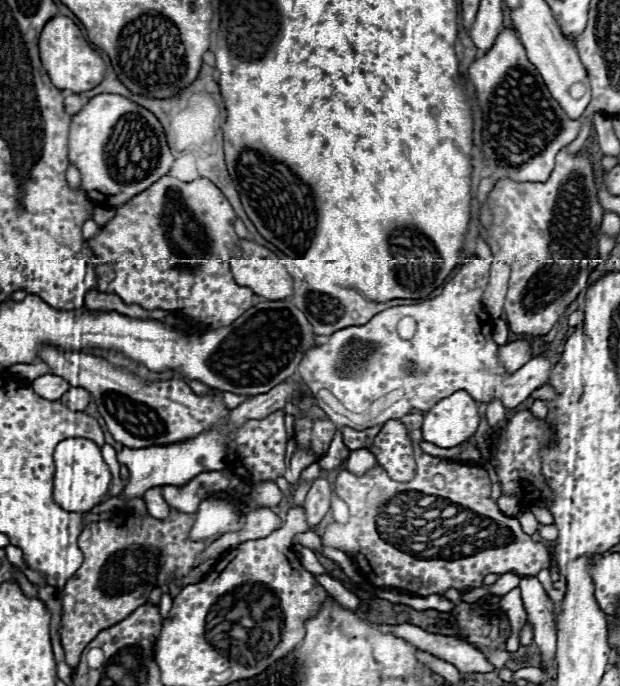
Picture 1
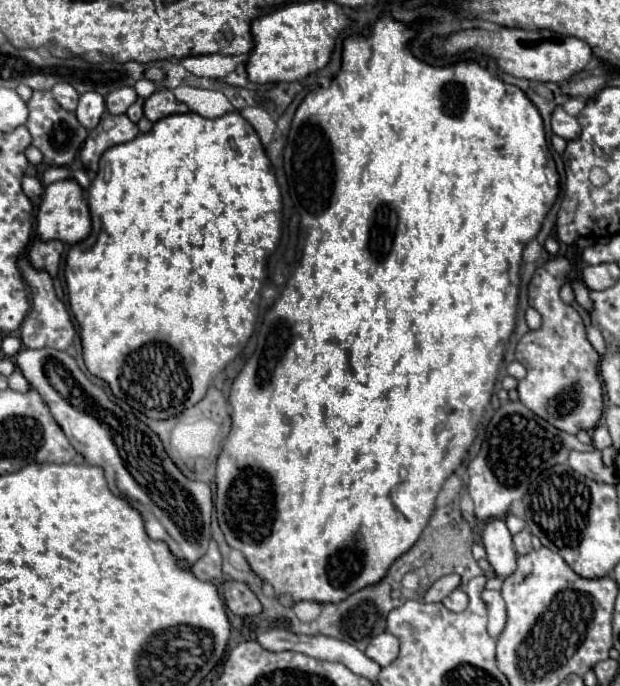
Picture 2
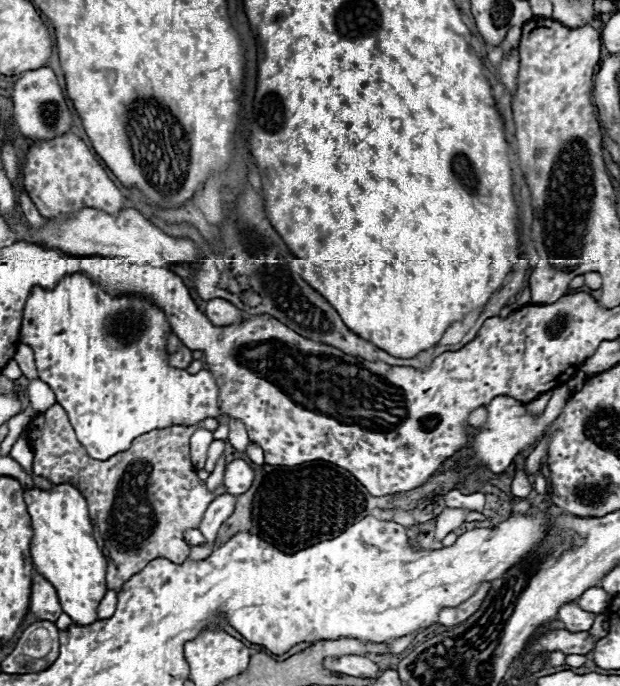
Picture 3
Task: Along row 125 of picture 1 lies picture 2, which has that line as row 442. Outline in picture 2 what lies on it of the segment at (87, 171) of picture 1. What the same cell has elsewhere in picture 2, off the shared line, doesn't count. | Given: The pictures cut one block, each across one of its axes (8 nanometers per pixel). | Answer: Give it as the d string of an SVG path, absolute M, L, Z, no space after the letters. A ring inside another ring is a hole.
M24 348L16 356L16 366L24 374L24 378L40 392L40 396L44 398L44 402L50 408L50 414L60 424L60 428L64 430L66 438L76 448L76 452L80 452L88 464L100 466L104 470L108 488L118 498L122 498L122 500L126 498L126 502L134 510L140 512L144 526L146 526L146 534L152 540L164 540L168 544L170 552L176 556L178 566L182 570L190 570L194 566L194 562L204 556L204 552L208 550L208 542L212 538L210 536L210 516L212 516L210 486L204 482L188 480L174 466L174 462L168 458L160 438L144 422L136 420L134 414L126 414L120 406L116 406L106 396L106 392L102 388L94 386L84 376L84 372L78 368L78 364L74 362L74 358L68 352L54 350L54 348L40 348L40 350Z

